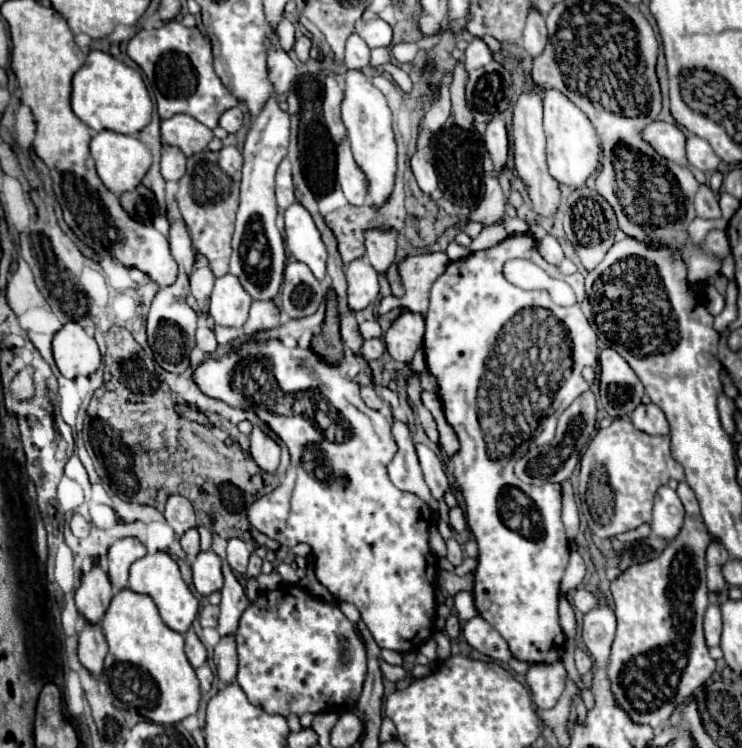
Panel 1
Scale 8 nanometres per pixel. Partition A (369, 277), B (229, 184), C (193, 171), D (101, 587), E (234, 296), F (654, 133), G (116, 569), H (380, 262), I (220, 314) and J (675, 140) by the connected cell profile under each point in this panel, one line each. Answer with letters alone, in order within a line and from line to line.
A
B C
D
E I
F J
G
H

